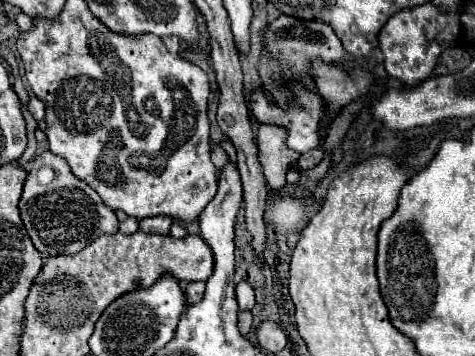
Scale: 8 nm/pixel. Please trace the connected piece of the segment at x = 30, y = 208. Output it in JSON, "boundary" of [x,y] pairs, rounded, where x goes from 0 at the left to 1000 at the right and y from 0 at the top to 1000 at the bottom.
{"boundary":[[[105,424],[80,435],[59,480],[42,559],[42,604],[72,694],[93,728],[168,711],[181,688],[189,688],[189,677],[198,677],[198,666],[211,666],[215,654],[244,654],[253,632],[244,598],[215,565],[215,553],[206,553],[181,508],[164,508],[164,497],[156,497],[139,447]]]}

